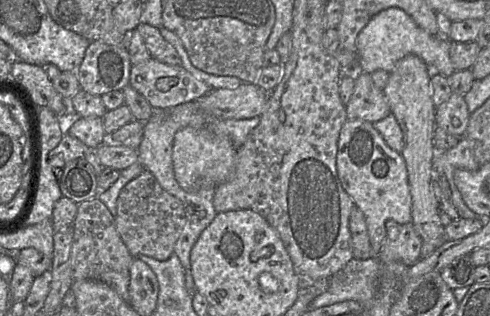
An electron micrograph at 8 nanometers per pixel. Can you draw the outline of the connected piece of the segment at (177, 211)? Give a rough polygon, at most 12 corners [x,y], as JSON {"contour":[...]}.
{"contour":[[146,169],[120,191],[114,219],[134,258],[174,253],[183,203]]}

